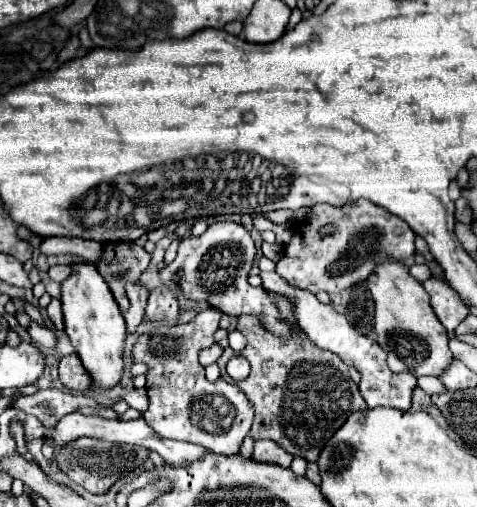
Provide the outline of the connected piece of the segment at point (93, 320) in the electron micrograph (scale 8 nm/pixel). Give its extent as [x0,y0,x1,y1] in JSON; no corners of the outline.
[61,263,125,387]

